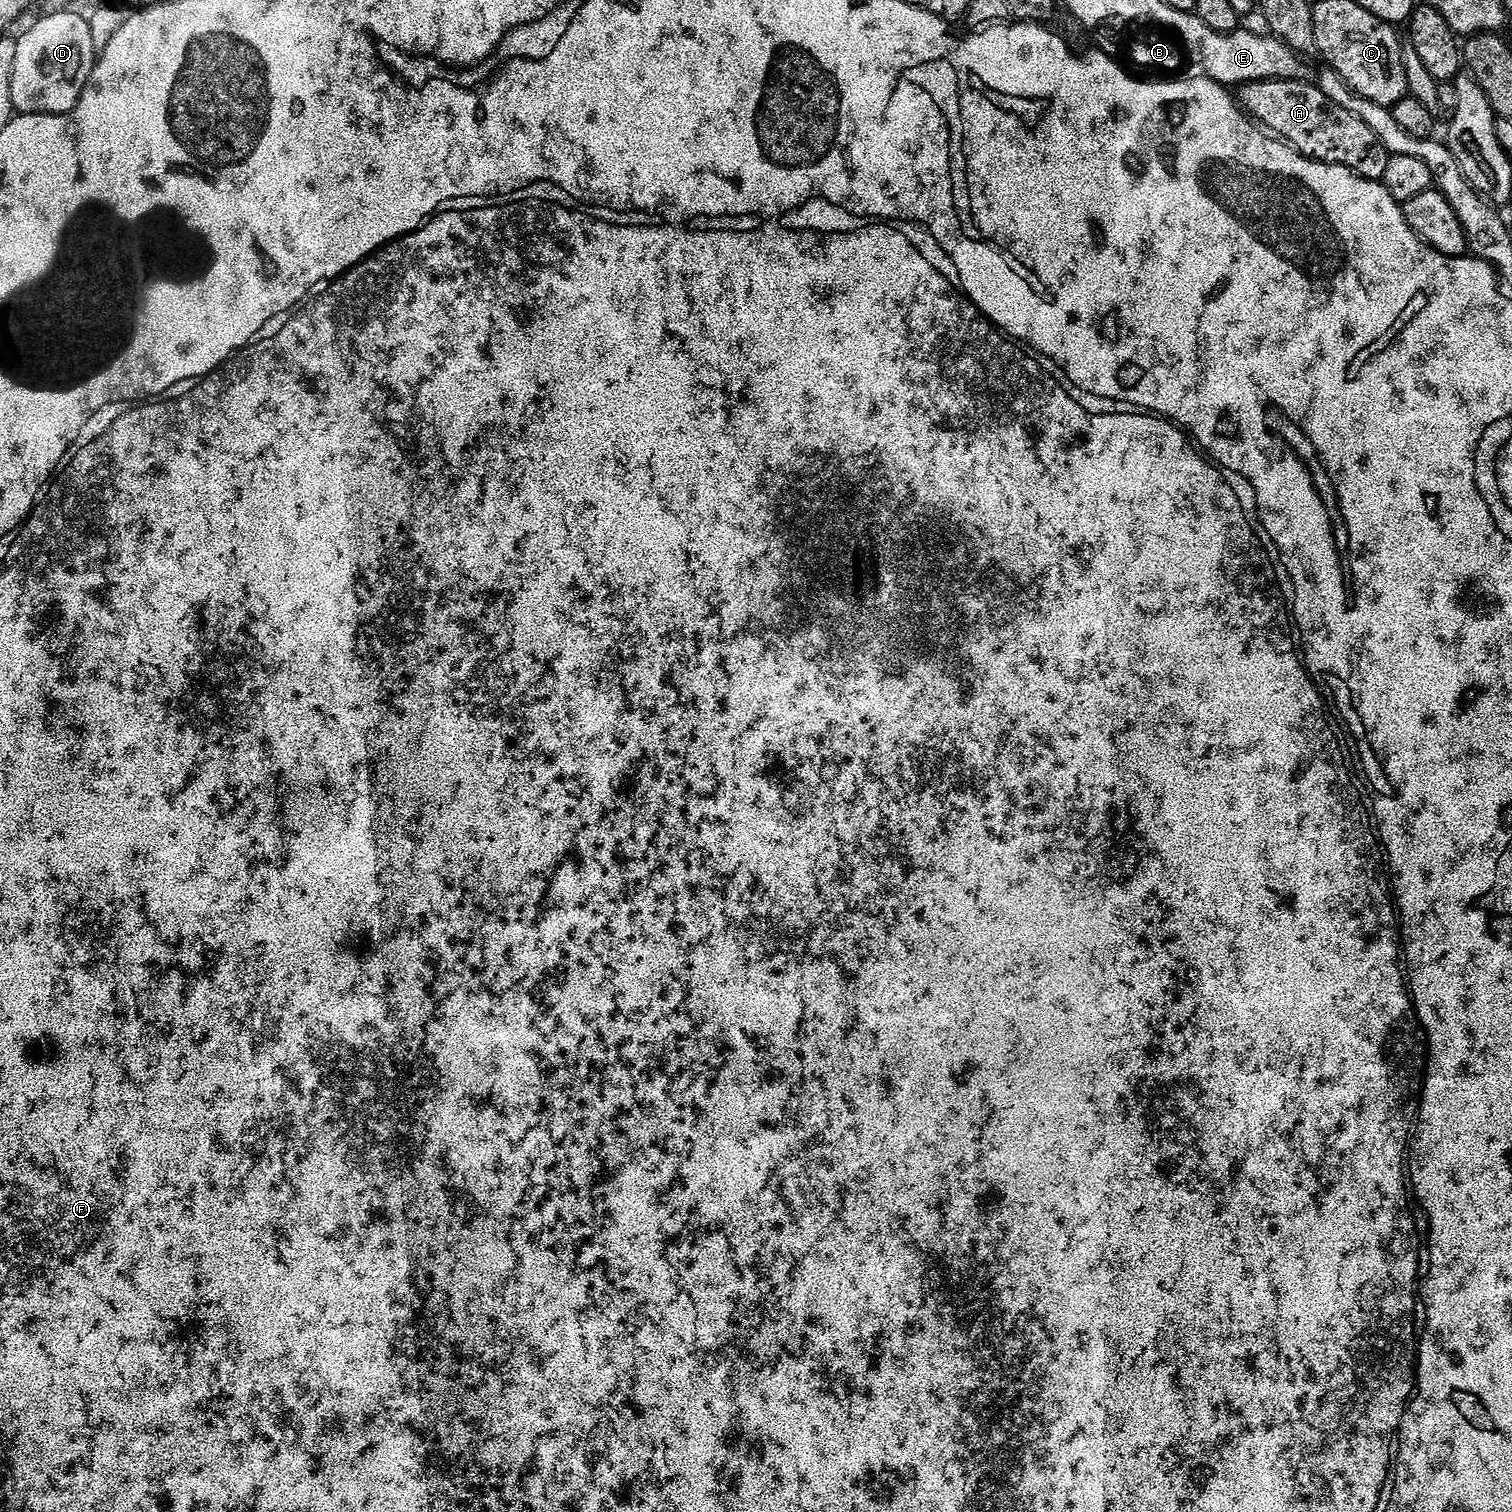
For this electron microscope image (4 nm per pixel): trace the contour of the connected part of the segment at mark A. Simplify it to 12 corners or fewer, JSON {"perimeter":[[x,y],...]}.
{"perimeter":[[1259,80],[1238,103],[1323,164],[1383,181],[1390,153],[1315,84]]}

